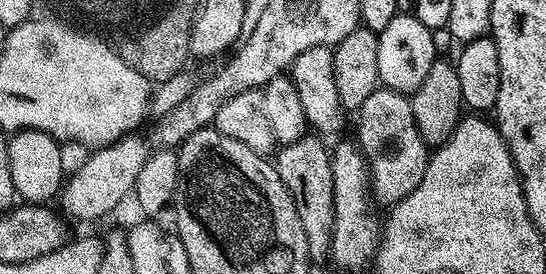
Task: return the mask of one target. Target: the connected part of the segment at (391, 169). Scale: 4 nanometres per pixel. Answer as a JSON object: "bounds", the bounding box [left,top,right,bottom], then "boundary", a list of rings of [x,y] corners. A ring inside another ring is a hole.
{"bounds":[355,88,431,204],"boundary":[[[378,88],[371,92],[371,96],[367,96],[356,118],[355,136],[371,169],[371,188],[376,201],[392,204],[415,192],[415,188],[419,188],[419,180],[423,180],[423,172],[427,172],[431,150],[426,146],[415,124],[410,95],[400,94],[397,90]]]}

